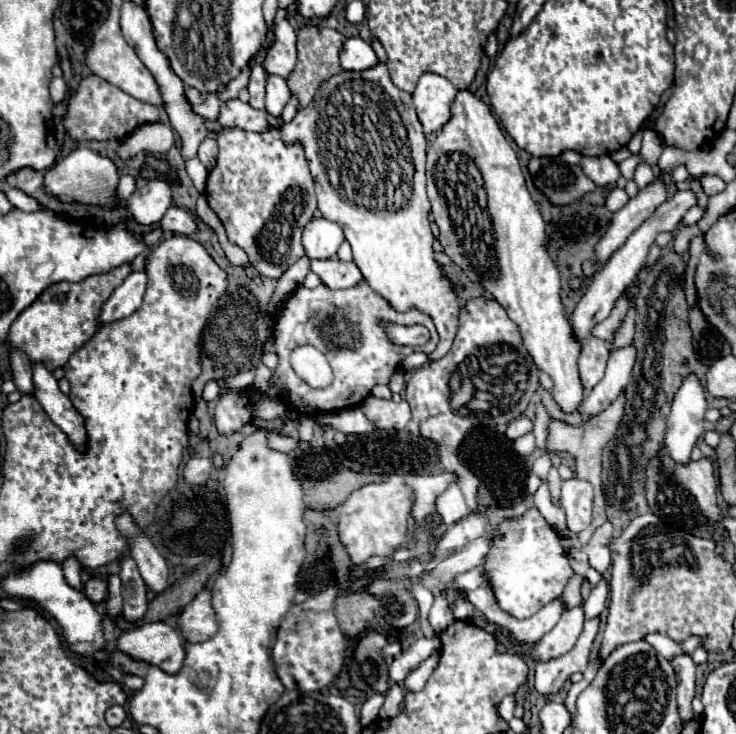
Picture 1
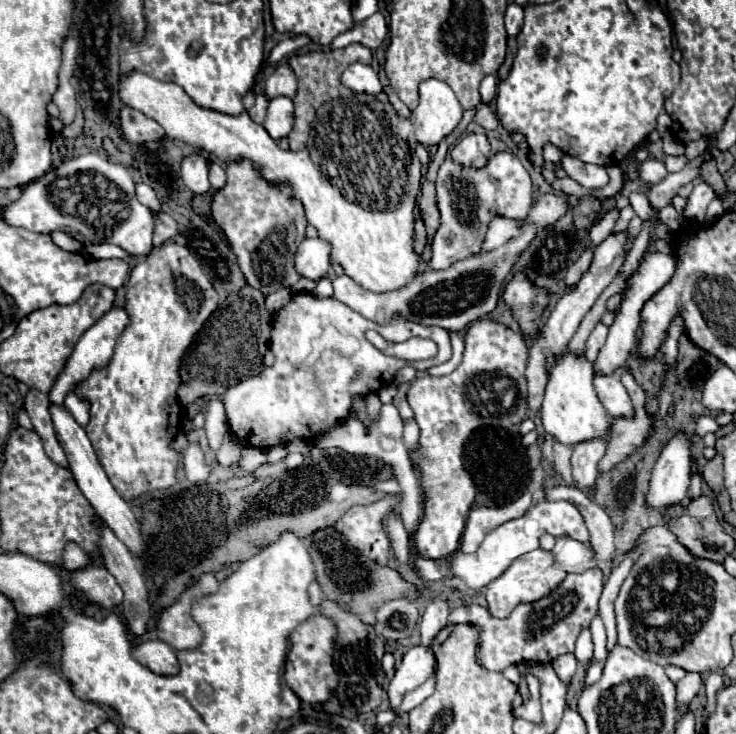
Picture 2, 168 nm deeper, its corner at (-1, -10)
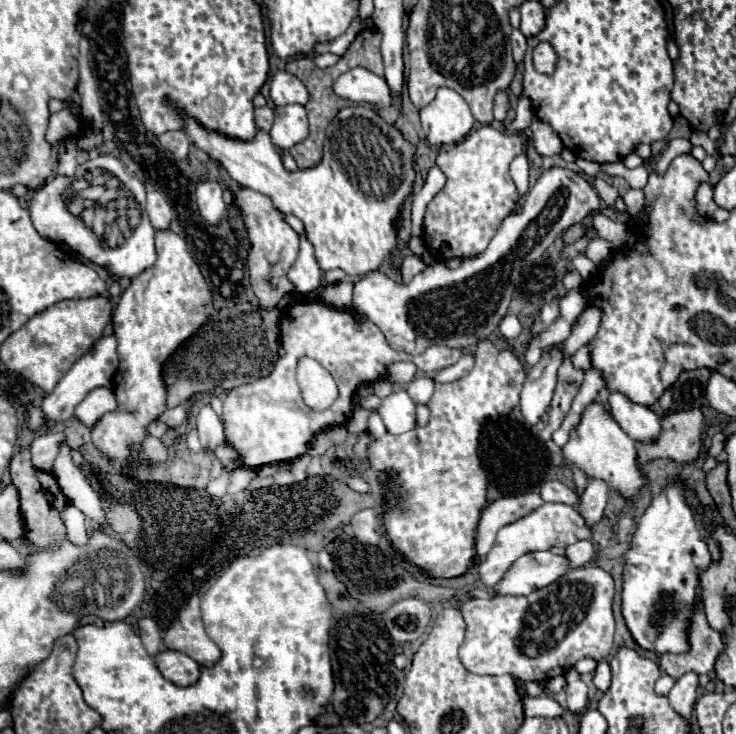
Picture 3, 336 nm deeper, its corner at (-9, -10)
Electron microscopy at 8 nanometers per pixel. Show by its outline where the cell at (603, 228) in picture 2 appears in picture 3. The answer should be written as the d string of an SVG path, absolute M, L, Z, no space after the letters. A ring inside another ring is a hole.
M594 238L594 240L590 240L588 246L586 246L586 256L588 256L596 266L608 262L608 260L612 258L612 254L614 254L612 244L606 242L606 240L602 240L602 238Z

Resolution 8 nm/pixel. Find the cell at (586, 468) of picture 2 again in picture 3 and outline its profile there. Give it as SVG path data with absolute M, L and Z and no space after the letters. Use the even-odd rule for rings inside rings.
M588 480L588 486L586 486L584 494L580 496L580 508L578 508L578 512L584 518L588 528L592 528L594 524L600 522L602 512L606 508L608 492L610 492L610 488L602 480Z

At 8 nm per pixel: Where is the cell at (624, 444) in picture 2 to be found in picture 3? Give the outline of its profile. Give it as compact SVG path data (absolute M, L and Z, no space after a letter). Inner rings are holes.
M700 408L666 414L662 418L662 434L654 444L636 444L638 460L672 458L676 462L694 462L702 448L702 430L706 428Z

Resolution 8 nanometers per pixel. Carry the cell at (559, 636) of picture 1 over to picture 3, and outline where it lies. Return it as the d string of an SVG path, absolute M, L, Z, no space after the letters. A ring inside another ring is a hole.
M574 668L570 672L566 672L564 676L568 680L568 686L566 686L568 710L572 710L574 714L582 714L588 706L588 688L582 682L582 676Z

